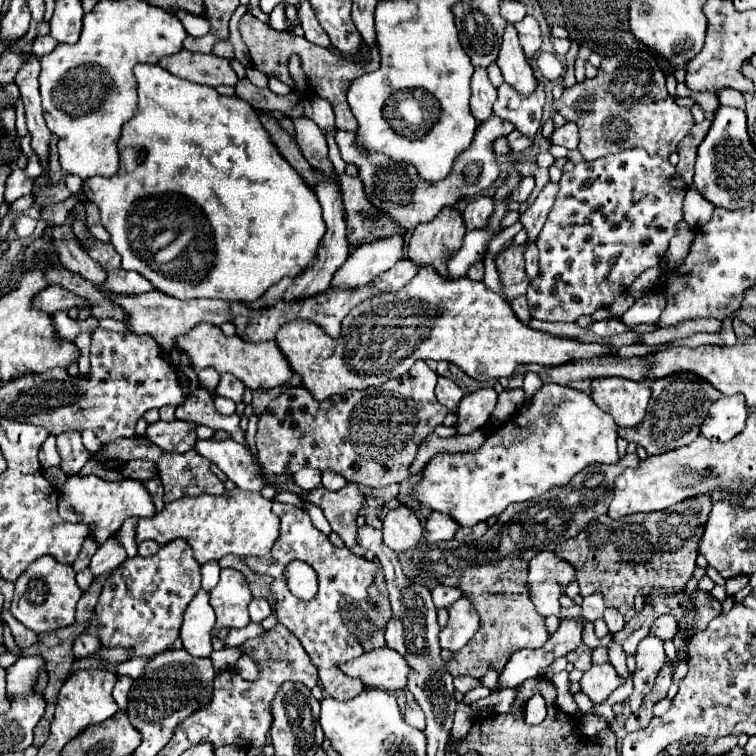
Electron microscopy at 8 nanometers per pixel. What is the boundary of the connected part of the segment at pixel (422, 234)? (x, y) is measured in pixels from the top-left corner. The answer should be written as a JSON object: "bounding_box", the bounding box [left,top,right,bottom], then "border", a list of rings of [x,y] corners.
{"bounding_box":[407,207,465,277],"border":[[[443,207],[433,221],[419,223],[413,229],[407,245],[407,257],[413,259],[413,263],[433,265],[441,277],[445,277],[441,263],[449,251],[457,251],[457,247],[461,247],[465,231],[461,213],[455,207]]]}

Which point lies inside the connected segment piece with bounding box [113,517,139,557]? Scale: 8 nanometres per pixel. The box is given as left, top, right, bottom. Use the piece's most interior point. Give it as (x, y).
(125, 536)

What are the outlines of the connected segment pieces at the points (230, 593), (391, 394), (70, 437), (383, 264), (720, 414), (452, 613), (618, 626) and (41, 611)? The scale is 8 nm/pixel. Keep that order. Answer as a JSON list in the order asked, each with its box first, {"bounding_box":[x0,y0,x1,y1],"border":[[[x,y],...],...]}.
[{"bounding_box":[211,569,253,629],"border":[[[221,569],[221,579],[211,591],[211,605],[217,613],[217,629],[245,627],[251,619],[247,613],[249,599],[253,599],[247,579],[237,569]]]},{"bounding_box":[255,361,449,487],"border":[[[415,361],[413,367],[409,369],[407,375],[395,379],[395,381],[387,381],[383,387],[369,387],[369,389],[363,389],[363,391],[347,391],[345,395],[333,395],[325,401],[317,401],[305,387],[285,387],[281,391],[279,397],[275,397],[265,413],[259,417],[259,425],[257,425],[257,435],[255,435],[255,447],[257,447],[257,457],[263,465],[263,471],[267,475],[275,475],[275,477],[291,477],[293,473],[297,473],[299,469],[303,467],[313,467],[313,469],[319,469],[319,471],[335,471],[339,475],[343,475],[349,483],[357,483],[357,485],[363,485],[363,487],[387,487],[391,483],[403,483],[403,481],[409,481],[413,477],[411,473],[411,463],[415,461],[415,455],[417,455],[417,449],[419,445],[425,441],[425,437],[429,433],[433,433],[433,429],[437,425],[443,423],[443,419],[447,417],[449,409],[445,405],[441,405],[435,397],[435,383],[437,383],[437,373],[429,369],[429,365],[425,361]]]},{"bounding_box":[57,431,89,473],"border":[[[77,431],[57,435],[57,449],[61,455],[61,469],[65,473],[79,473],[89,461],[89,451],[83,447],[81,435]]]},{"bounding_box":[331,235,403,287],"border":[[[399,235],[357,247],[333,275],[331,287],[363,287],[391,269],[399,259],[403,259],[403,237]]]},{"bounding_box":[701,393,747,441],"border":[[[741,393],[721,397],[709,407],[709,415],[701,427],[701,435],[713,441],[729,441],[747,425],[747,405]]]},{"bounding_box":[439,599,477,651],"border":[[[459,599],[457,603],[453,603],[453,607],[449,607],[449,623],[439,635],[441,649],[459,651],[477,633],[477,627],[477,613],[469,607],[467,599]]]},{"bounding_box":[603,607,625,634],"border":[[[609,607],[605,610],[603,614],[603,620],[606,622],[611,634],[623,629],[625,625],[624,616],[619,610]]]},{"bounding_box":[11,555,83,633],"border":[[[43,555],[33,561],[15,581],[15,593],[11,601],[11,613],[27,629],[35,633],[47,633],[75,623],[75,607],[83,591],[75,581],[75,571],[69,563],[59,563],[51,555]]]}]

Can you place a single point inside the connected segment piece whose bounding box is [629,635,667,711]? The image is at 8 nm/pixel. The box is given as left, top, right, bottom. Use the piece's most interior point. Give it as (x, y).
(650, 656)

